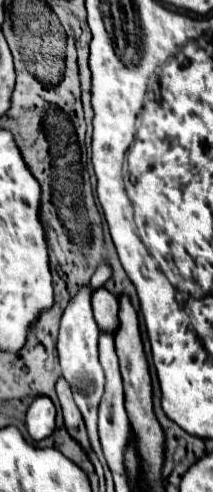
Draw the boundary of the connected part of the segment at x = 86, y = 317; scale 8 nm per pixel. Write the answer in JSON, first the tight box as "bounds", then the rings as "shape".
{"bounds":[56,290,104,460],"shape":[[[82,290],[80,294],[76,294],[76,298],[72,298],[72,302],[66,306],[66,310],[62,314],[62,324],[60,324],[60,334],[58,334],[56,346],[58,346],[62,376],[72,386],[74,400],[84,416],[84,422],[88,428],[92,450],[102,460],[102,448],[100,448],[100,440],[98,440],[98,404],[100,404],[100,396],[104,392],[104,370],[98,360],[98,336],[100,336],[100,330],[92,318],[90,290]]]}

